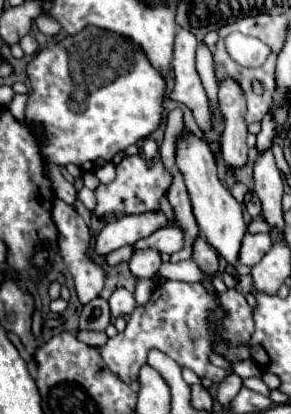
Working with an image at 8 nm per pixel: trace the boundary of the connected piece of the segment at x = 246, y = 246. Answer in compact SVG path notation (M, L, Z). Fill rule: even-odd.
M246 233L242 247L240 247L238 263L254 267L268 253L270 247L272 247L272 239L270 239L268 233L256 233L256 235Z

